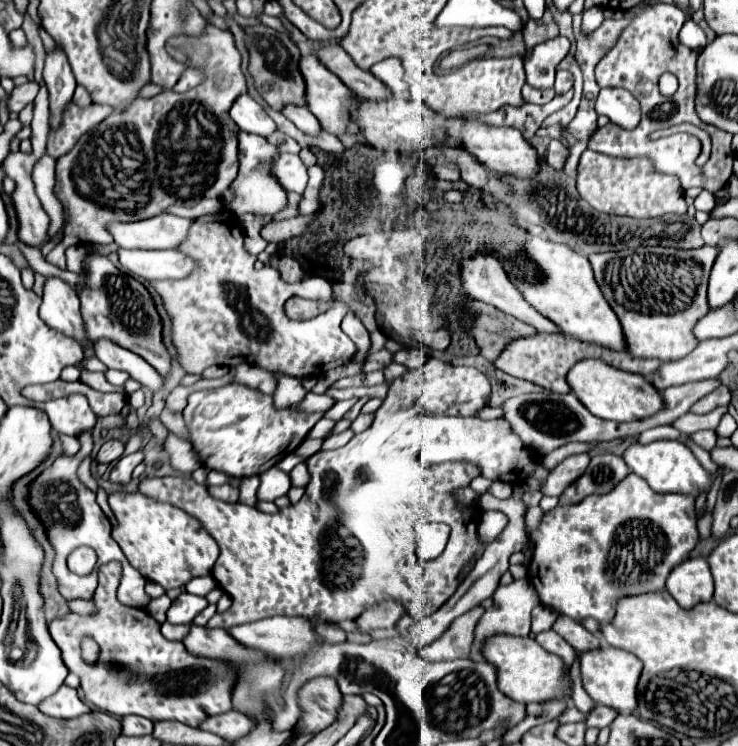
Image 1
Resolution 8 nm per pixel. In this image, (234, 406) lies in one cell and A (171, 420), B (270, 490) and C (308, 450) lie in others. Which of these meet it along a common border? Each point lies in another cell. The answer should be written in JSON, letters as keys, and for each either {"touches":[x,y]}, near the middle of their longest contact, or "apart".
{"A":{"touches":[186,425]},"B":{"touches":[267,469]},"C":{"touches":[299,444]}}

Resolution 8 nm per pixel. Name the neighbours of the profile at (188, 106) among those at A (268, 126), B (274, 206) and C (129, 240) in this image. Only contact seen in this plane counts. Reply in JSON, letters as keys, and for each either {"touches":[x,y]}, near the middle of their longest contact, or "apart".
{"A":{"touches":[230,110]},"B":{"touches":[237,160]},"C":{"touches":[131,222]}}

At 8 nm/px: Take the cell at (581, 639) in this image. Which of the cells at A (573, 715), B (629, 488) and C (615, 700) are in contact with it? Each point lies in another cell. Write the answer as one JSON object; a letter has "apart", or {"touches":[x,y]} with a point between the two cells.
{"A":"apart","B":{"touches":[570,617]},"C":{"touches":[592,650]}}

